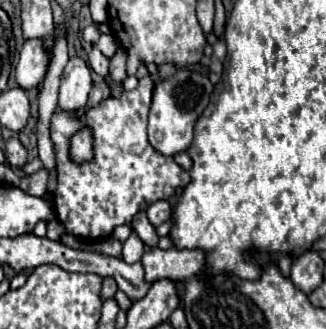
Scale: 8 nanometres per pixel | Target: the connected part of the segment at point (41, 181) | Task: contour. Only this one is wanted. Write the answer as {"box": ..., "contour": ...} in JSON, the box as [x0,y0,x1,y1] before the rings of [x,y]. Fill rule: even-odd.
{"box":[19,169,47,197],"contour":[[[41,169],[29,177],[21,179],[19,189],[23,189],[27,195],[35,195],[35,197],[43,197],[47,193],[47,171]]]}

